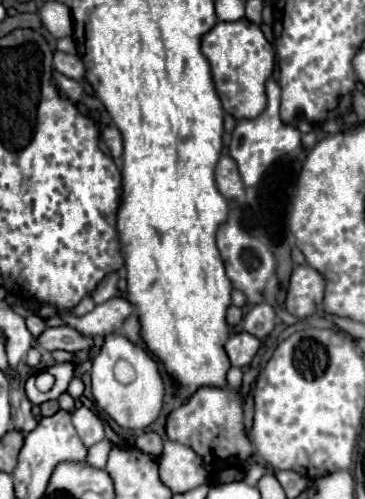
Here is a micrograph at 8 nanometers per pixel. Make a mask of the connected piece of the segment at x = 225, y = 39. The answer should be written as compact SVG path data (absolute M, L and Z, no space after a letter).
M248 18L236 22L216 22L210 32L202 36L202 54L208 58L218 98L228 114L236 120L258 116L266 108L266 80L274 68L274 48L264 38L260 26Z

